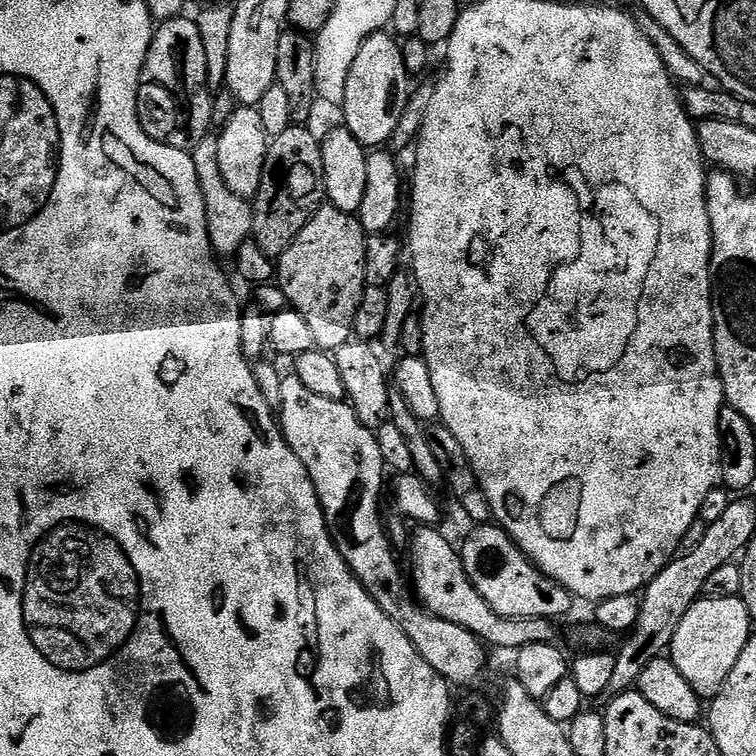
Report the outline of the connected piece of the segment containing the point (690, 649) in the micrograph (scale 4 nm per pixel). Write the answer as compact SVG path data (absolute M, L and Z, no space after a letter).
M739 596L734 598L700 598L686 610L670 647L670 659L678 666L678 674L690 682L701 698L717 696L730 678L730 670L746 650L746 642L754 634L754 622Z

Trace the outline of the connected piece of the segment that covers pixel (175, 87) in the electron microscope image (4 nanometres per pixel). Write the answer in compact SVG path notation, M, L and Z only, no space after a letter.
M187 15L177 16L174 20L163 21L153 31L150 50L147 51L140 80L143 84L156 84L174 93L180 108L179 129L169 136L166 143L174 149L194 151L208 130L211 131L213 97L207 85L206 50L203 49L202 34L198 34L195 19Z

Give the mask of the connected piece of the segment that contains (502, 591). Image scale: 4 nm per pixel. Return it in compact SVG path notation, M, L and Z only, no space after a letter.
M489 522L471 529L473 532L459 545L460 561L466 570L466 578L482 594L494 610L494 614L506 618L542 618L555 621L564 616L574 605L574 598L557 580L541 572L507 532L495 523Z

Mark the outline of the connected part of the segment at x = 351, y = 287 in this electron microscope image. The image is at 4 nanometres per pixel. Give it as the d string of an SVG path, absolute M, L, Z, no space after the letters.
M322 206L306 222L304 229L294 242L278 257L278 283L288 300L288 308L306 320L310 328L313 345L329 354L353 339L355 315L358 314L360 299L365 290L364 255L366 233L359 219L351 212L343 212L331 206Z

